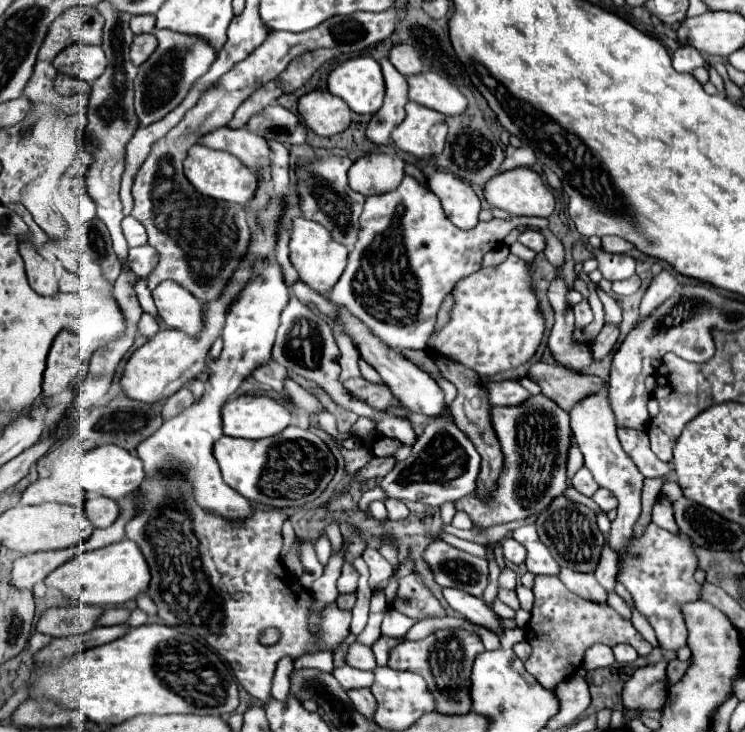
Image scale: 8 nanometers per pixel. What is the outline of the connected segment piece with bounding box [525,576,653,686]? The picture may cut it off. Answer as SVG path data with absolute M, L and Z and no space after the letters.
M535 576L533 584L535 602L531 608L531 628L527 624L527 642L533 652L525 662L525 668L535 680L543 686L557 686L569 674L573 674L581 664L585 650L593 644L629 644L639 656L647 656L653 646L633 628L631 620L621 618L609 604L591 602L573 594L567 586L561 584L557 576Z

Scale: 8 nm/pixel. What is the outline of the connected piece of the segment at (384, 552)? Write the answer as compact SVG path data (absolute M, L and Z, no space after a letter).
M382 545L378 548L380 554L393 566L393 575L398 571L397 548L395 545Z

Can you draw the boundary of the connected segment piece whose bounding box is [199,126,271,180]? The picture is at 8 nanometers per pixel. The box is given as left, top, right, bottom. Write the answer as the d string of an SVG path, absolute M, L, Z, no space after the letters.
M217 128L209 134L203 134L199 138L199 144L207 146L207 148L215 148L215 150L225 150L231 152L233 156L237 156L245 166L249 168L257 168L263 172L265 180L269 180L269 146L265 142L265 138L239 128Z

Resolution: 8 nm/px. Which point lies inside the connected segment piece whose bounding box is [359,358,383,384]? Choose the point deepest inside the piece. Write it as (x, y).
(367, 372)

